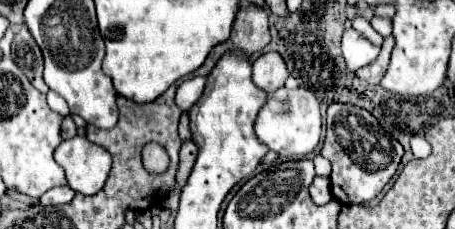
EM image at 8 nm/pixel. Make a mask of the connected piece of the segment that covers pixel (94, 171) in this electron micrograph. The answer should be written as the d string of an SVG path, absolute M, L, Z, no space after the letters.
M85 136L65 140L55 150L55 162L65 170L67 184L79 194L95 194L105 186L111 170L111 154Z

